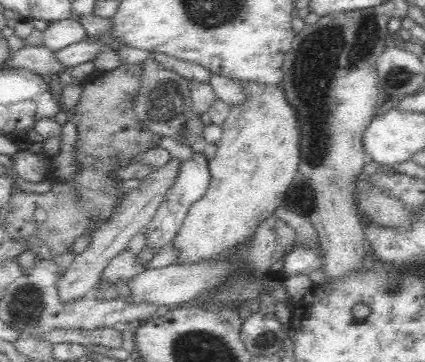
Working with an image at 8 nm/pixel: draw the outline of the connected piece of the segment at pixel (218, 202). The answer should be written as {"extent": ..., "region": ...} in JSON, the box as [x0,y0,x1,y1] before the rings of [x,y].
{"extent":[174,78,302,260],"region":[[[282,78],[273,83],[235,79],[243,101],[229,105],[229,113],[221,122],[221,138],[209,163],[211,185],[207,193],[188,209],[189,213],[174,238],[175,247],[181,250],[178,260],[199,260],[221,253],[249,235],[260,219],[275,214],[288,198],[288,191],[295,183],[301,163],[302,129],[299,111],[289,101]]]}

